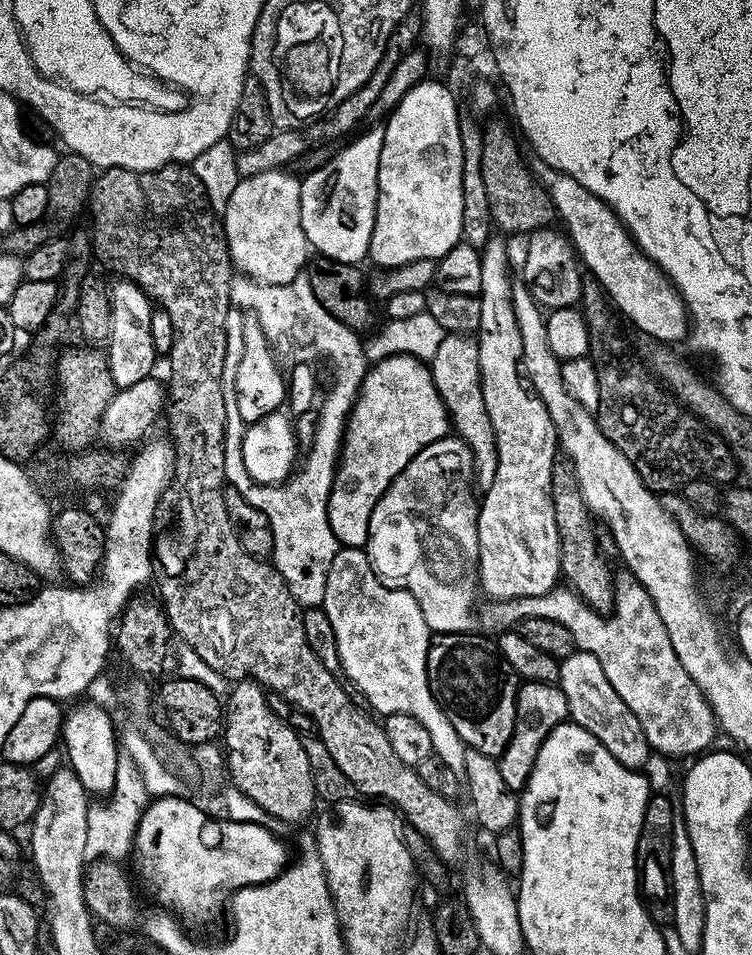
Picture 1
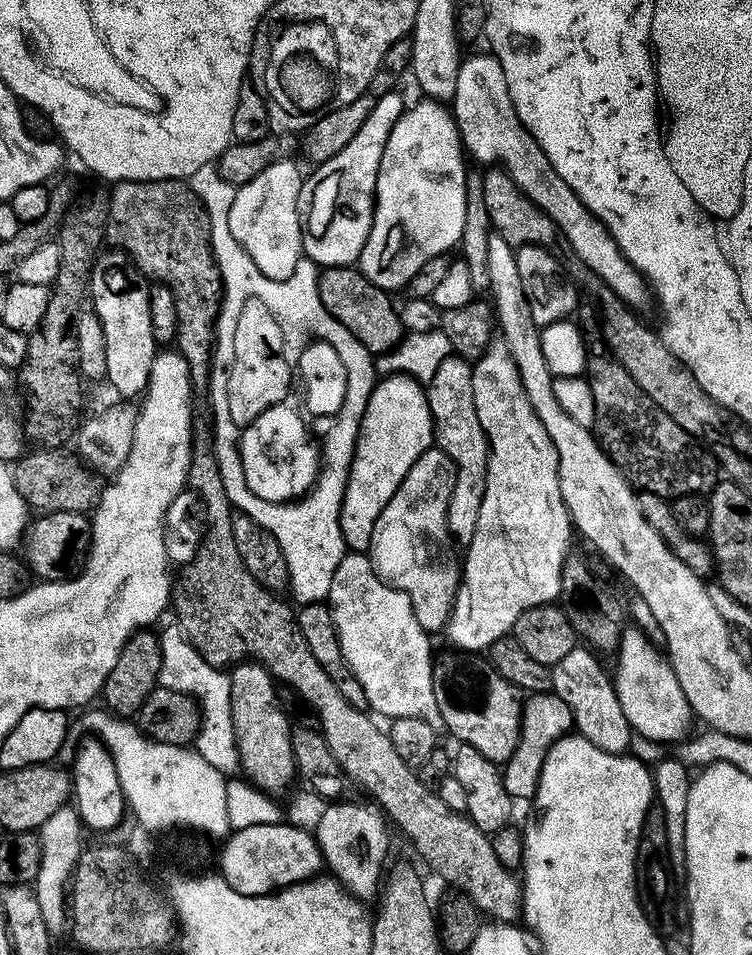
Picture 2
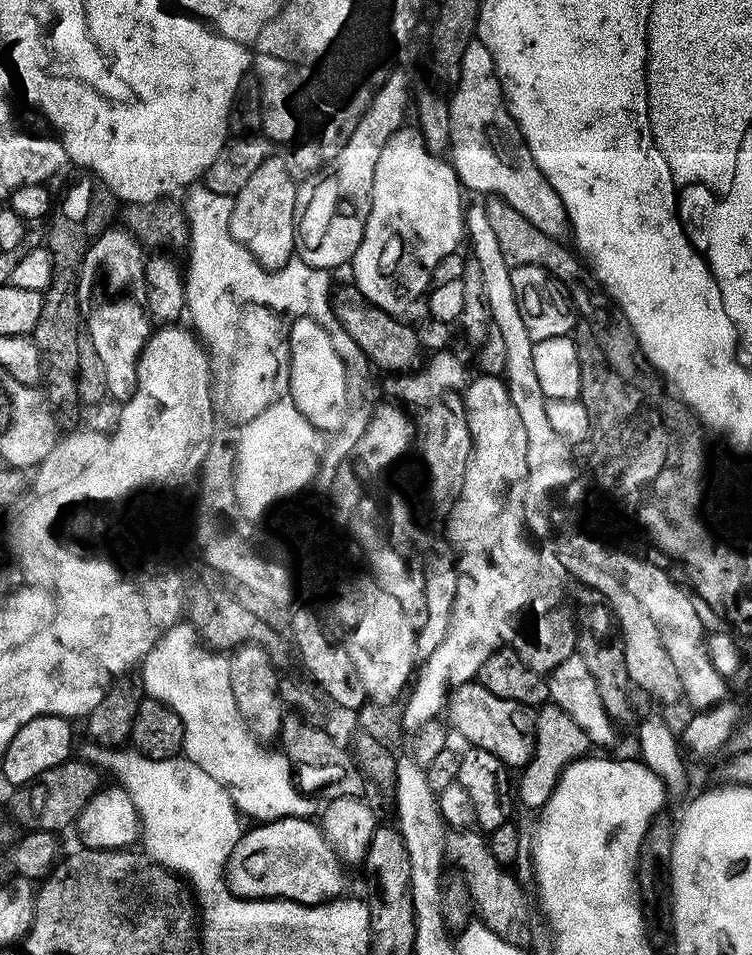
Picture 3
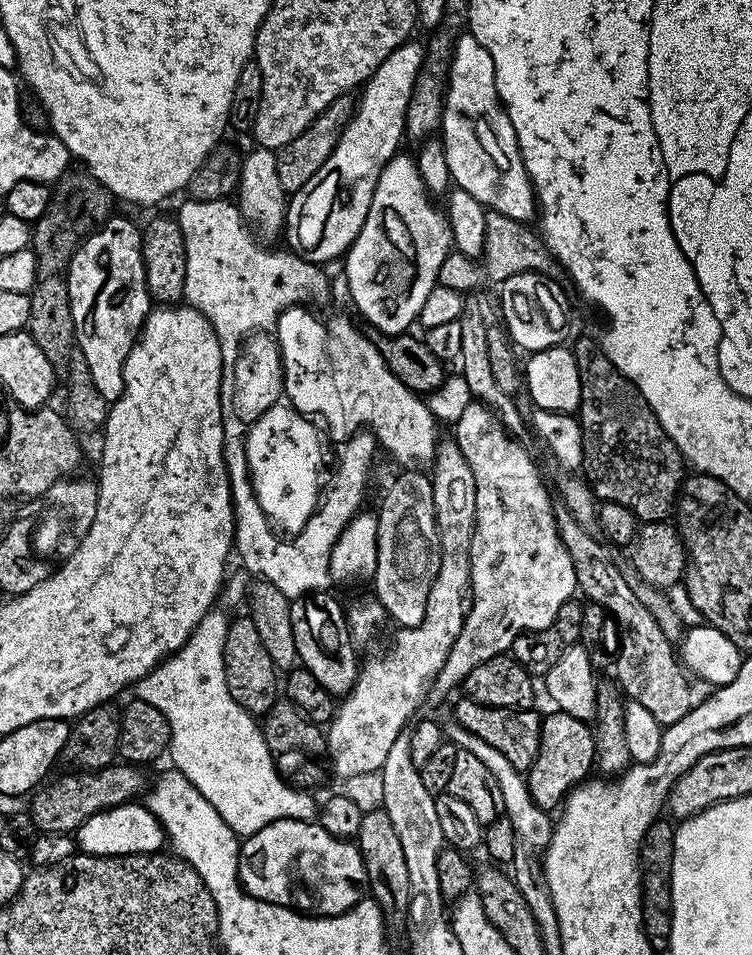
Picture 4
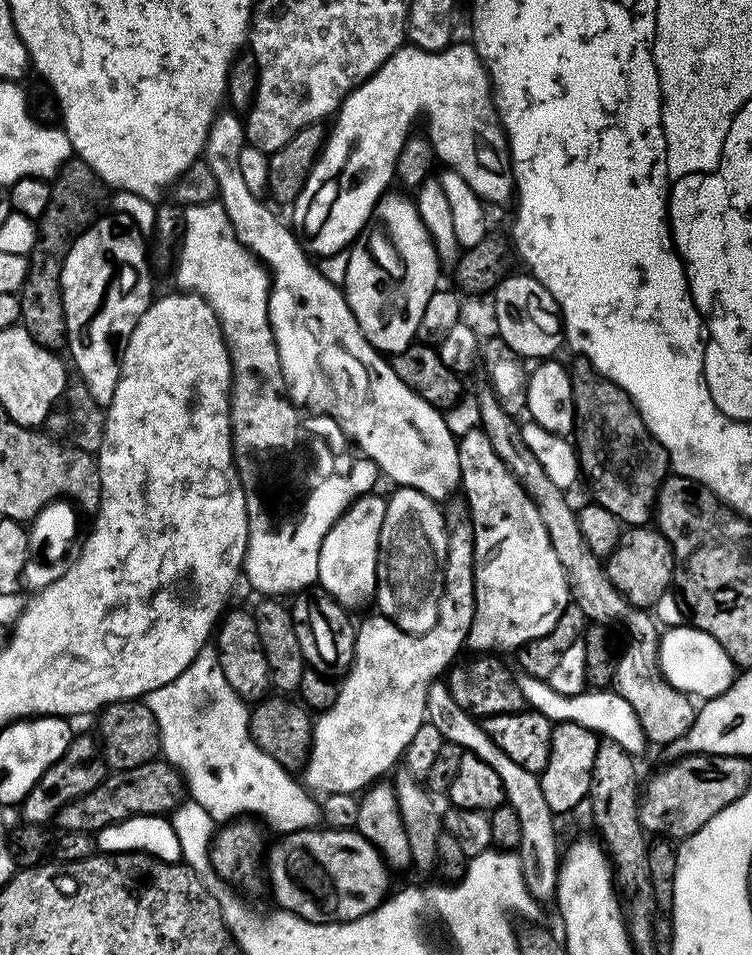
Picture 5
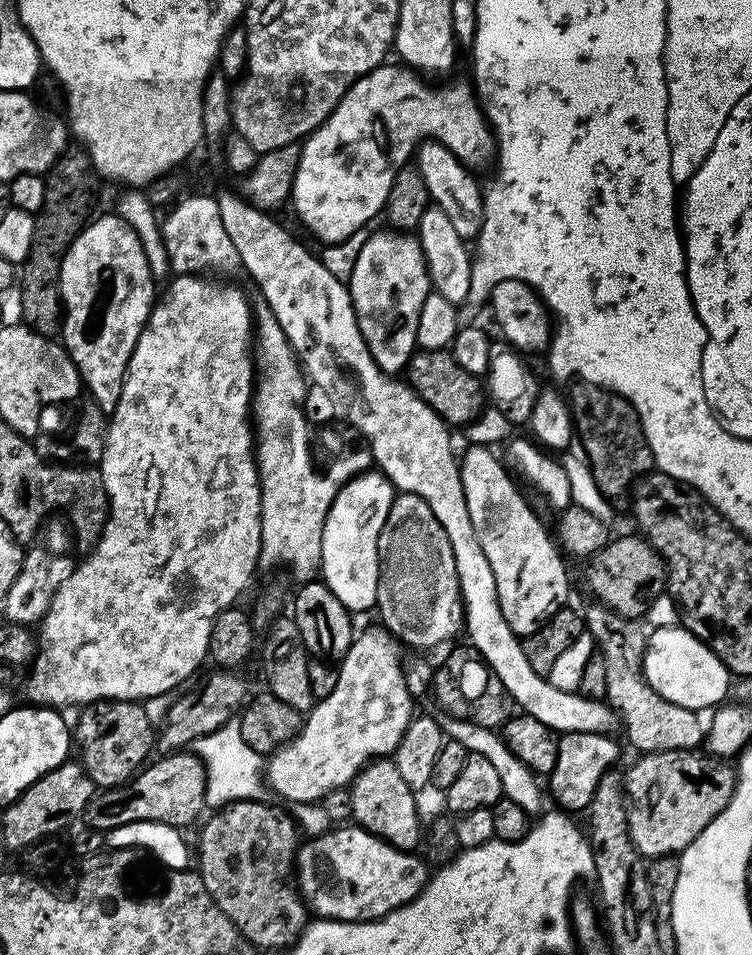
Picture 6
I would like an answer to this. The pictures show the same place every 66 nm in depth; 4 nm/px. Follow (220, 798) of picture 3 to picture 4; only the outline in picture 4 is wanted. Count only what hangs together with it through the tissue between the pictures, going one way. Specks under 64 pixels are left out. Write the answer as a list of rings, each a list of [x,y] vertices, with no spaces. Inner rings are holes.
[[[169,771],[157,778],[153,788],[151,785],[147,789],[146,807],[164,828],[167,847],[172,847],[169,849],[175,855],[184,859],[190,866],[194,866],[194,870],[198,870],[198,878],[206,882],[206,890],[210,890],[210,898],[214,898],[216,902],[220,900],[216,892],[224,892],[224,884],[228,884],[228,892],[232,892],[232,888],[240,887],[241,841],[234,830],[223,821],[218,810],[180,771]]]

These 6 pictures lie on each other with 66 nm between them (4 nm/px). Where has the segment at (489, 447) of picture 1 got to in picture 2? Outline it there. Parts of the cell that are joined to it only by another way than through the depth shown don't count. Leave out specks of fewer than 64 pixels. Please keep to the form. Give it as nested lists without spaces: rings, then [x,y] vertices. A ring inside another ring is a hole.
[[[450,354],[432,375],[426,386],[433,422],[435,445],[451,458],[457,468],[456,485],[448,506],[449,525],[471,526],[478,522],[478,510],[488,477],[488,439],[474,410],[472,364],[464,357]]]

